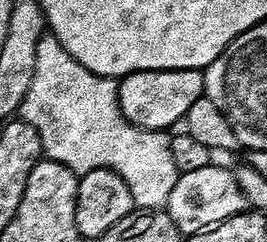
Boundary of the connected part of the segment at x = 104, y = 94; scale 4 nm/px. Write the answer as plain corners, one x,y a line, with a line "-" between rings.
50,31
38,39
34,79
30,79
30,91
26,91
18,113
38,131
47,160
62,163
77,175
95,169
114,171
130,187
137,210
165,208
178,176
174,155
170,155
171,136
132,125
120,110
117,82
82,67

